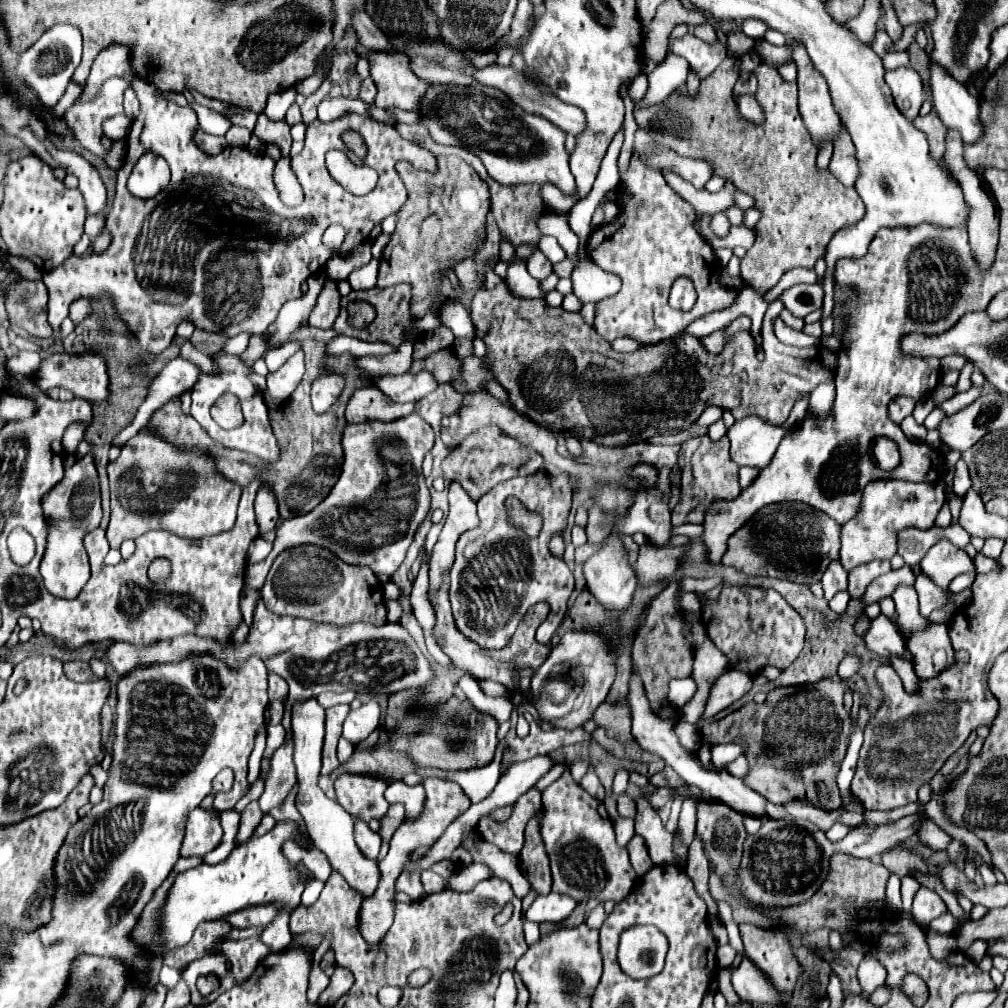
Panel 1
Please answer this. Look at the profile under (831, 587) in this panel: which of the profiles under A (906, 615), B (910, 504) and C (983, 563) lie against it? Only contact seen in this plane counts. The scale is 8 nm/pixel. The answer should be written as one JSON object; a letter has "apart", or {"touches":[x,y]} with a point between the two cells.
{"A":"apart","B":{"touches":[842,565]},"C":"apart"}

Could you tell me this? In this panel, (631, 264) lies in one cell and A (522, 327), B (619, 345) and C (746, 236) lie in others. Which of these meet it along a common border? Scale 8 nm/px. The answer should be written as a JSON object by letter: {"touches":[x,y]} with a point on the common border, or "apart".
{"A":{"touches":[661,340]},"B":{"touches":[628,338]},"C":{"touches":[705,239]}}

